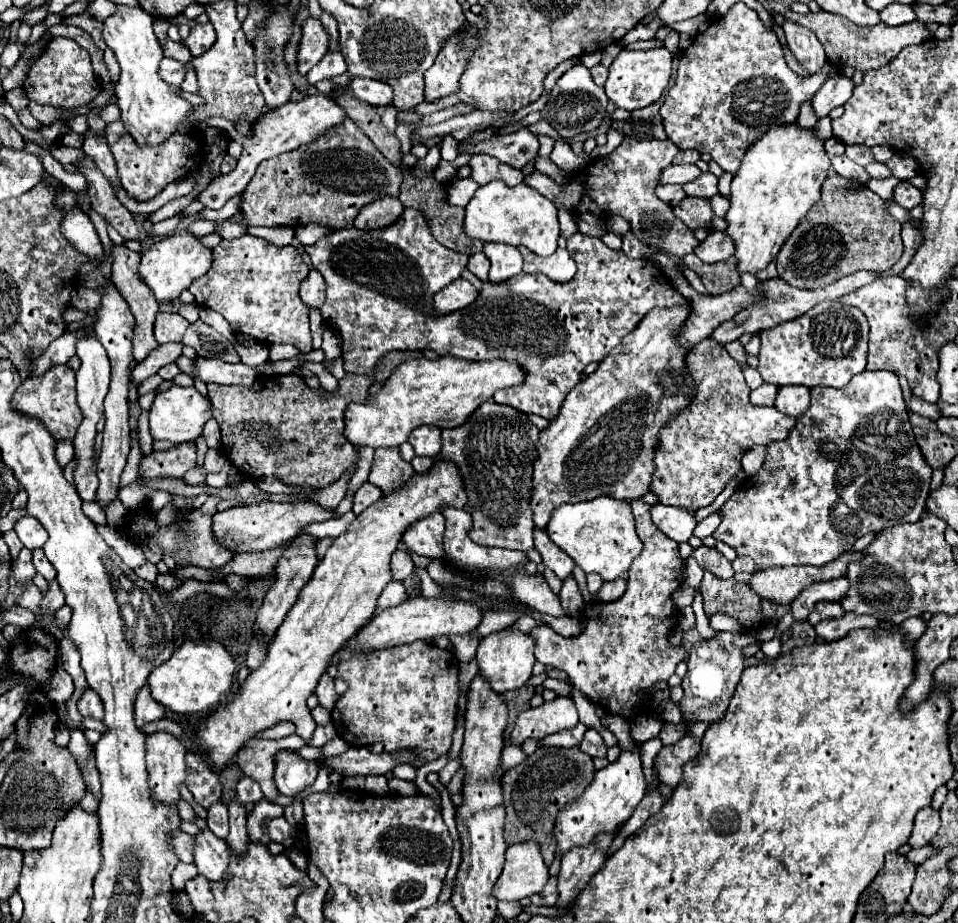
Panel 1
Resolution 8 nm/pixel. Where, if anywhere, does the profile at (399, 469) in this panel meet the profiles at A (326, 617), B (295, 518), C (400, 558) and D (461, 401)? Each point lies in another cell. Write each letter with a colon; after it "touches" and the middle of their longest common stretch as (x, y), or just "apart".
A: touches (401, 485)
B: apart
C: apart
D: touches (386, 446)

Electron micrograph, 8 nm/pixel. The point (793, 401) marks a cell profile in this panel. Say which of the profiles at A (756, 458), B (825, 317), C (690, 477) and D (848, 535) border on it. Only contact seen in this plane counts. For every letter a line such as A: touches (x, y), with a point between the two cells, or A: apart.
A: apart
B: touches (795, 385)
C: touches (783, 413)
D: touches (809, 404)

